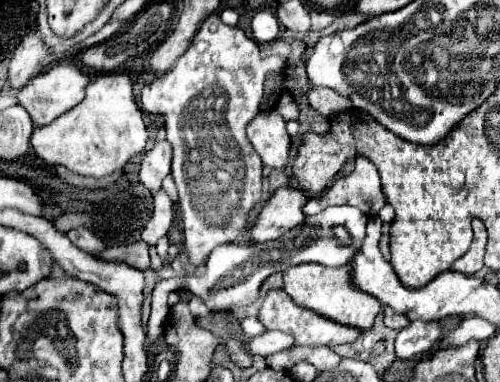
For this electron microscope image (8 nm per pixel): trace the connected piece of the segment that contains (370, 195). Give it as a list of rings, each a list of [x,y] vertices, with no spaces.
[[[357,156],[353,174],[335,180],[327,188],[327,192],[323,192],[321,198],[311,196],[303,206],[303,212],[305,216],[313,216],[325,210],[327,206],[337,206],[337,204],[355,206],[367,216],[375,216],[381,210],[381,206],[385,204],[385,196],[381,190],[379,172],[369,158]]]

